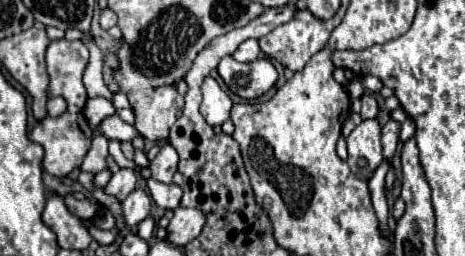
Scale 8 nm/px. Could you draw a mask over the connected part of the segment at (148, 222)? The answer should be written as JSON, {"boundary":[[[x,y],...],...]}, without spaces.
{"boundary":[[[147,216],[145,220],[141,220],[141,222],[137,224],[137,234],[139,234],[143,240],[151,240],[153,230],[155,230],[155,218],[153,218],[153,216]]]}

